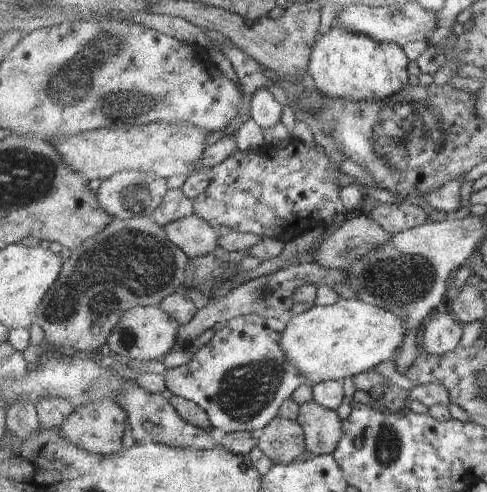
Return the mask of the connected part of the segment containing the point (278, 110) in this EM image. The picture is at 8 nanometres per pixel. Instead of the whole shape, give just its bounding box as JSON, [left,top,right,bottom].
[250,88,284,132]

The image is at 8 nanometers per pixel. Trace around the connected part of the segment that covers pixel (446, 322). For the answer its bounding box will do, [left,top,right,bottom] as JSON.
[422,310,463,356]

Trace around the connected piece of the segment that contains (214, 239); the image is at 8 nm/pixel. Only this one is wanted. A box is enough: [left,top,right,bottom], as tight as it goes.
[163,214,222,259]

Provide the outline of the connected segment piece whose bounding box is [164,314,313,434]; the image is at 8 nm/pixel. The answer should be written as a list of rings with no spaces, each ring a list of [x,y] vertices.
[[[257,314],[236,317],[215,332],[211,340],[196,351],[187,364],[165,371],[166,389],[173,395],[185,398],[201,406],[210,417],[211,425],[226,434],[249,431],[258,434],[280,417],[280,409],[291,394],[306,384],[313,387],[284,356],[280,339],[286,328],[286,319],[263,317]]]

